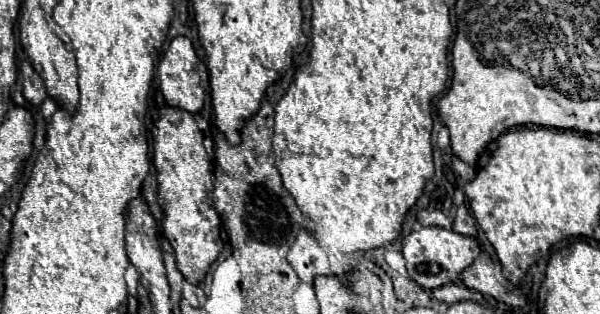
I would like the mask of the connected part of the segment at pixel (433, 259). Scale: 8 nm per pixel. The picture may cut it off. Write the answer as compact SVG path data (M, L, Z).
M421 227L417 231L411 231L403 239L403 249L401 249L407 265L409 277L421 285L423 289L435 289L447 283L457 283L459 275L465 267L469 267L475 257L479 255L479 243L473 237L461 235L453 229L443 229L443 227Z

